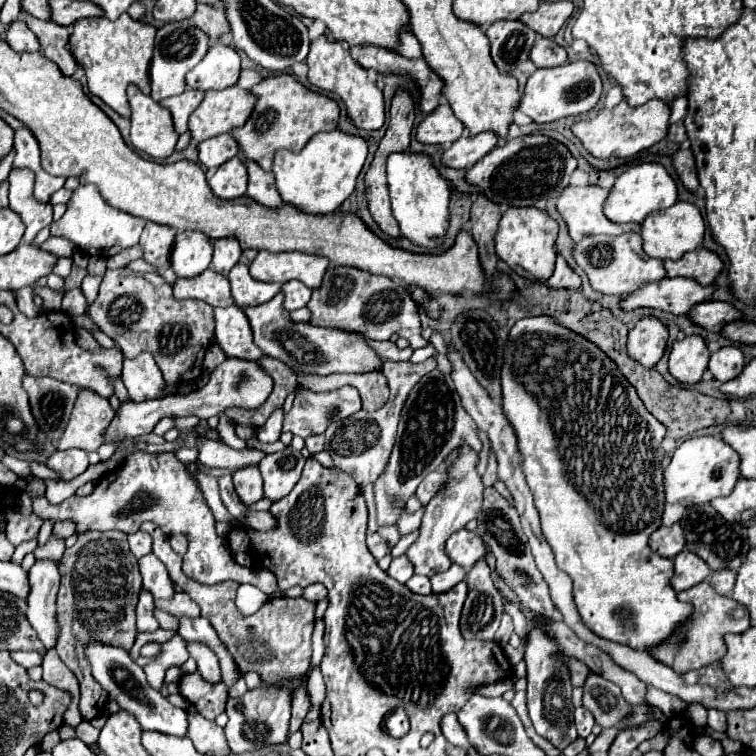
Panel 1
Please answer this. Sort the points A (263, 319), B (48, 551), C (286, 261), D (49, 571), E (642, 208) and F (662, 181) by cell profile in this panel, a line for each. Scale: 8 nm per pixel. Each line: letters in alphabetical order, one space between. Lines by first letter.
A
B
C
D
E F

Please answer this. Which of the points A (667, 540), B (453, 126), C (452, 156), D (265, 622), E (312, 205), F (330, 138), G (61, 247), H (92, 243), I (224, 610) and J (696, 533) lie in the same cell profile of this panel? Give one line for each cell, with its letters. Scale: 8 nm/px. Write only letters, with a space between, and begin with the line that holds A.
A
B
C
D I
E F
G
H
J

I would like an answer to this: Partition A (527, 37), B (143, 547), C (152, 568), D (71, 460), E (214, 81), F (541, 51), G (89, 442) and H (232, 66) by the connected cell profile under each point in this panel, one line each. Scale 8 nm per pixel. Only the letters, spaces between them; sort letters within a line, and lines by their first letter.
A
B
C
D
E H
F
G

